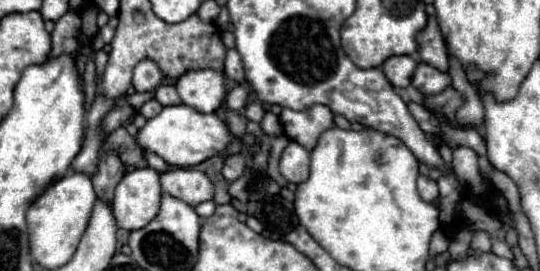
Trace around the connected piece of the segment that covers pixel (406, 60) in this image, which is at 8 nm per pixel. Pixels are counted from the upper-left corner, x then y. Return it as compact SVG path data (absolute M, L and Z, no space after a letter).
M391 56L387 62L383 62L381 70L395 88L407 88L411 84L415 66L417 60L413 56Z

